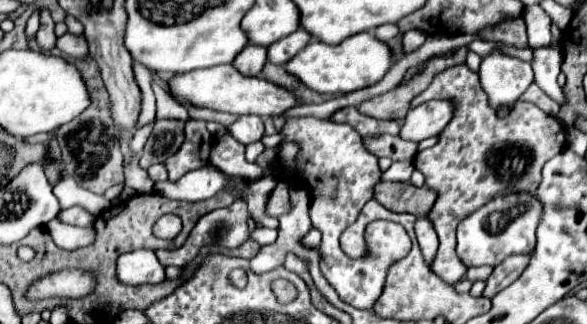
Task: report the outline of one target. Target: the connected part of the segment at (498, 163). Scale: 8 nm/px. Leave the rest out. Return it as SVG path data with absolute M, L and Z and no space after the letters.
M465 63L439 73L433 83L413 99L413 107L431 99L453 101L455 113L449 125L439 133L439 141L415 155L415 169L421 167L425 185L437 191L437 201L427 213L439 237L433 271L445 283L453 285L467 273L467 267L455 253L457 225L495 195L507 191L535 191L539 187L543 163L565 147L565 127L555 117L545 115L545 111L525 101L519 101L515 111L507 117L497 117L491 107L487 107L487 95L483 95L479 87L477 73Z

